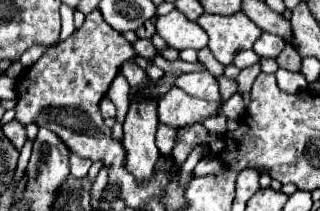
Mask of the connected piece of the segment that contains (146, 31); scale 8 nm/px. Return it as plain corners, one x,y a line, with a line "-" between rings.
157,16
147,20
137,31
136,34
141,39
151,39
156,33
155,21

